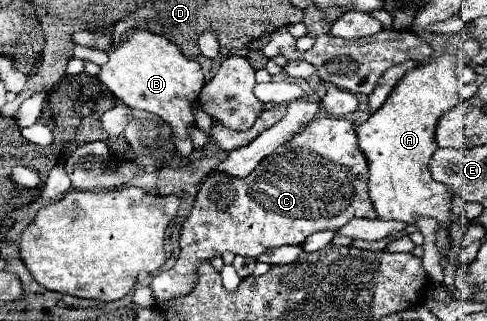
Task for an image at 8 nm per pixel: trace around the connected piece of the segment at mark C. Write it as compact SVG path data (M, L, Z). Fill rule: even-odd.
M321 116L309 122L307 128L295 134L289 144L281 146L281 150L275 150L273 154L269 154L269 158L263 158L249 174L249 178L233 178L227 174L207 176L201 182L191 214L181 228L181 254L175 266L167 272L159 272L151 282L155 302L165 304L173 298L189 294L193 284L197 282L199 264L211 262L223 252L257 258L269 248L285 244L301 246L309 234L321 230L339 230L353 218L375 218L377 212L373 210L373 202L369 202L367 174L369 168L365 162L365 154L361 154L357 146L353 124L345 118Z

